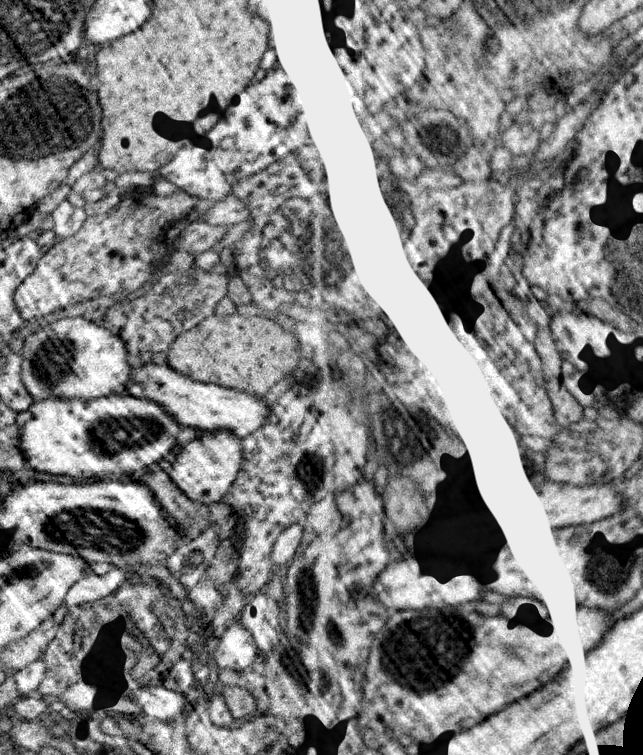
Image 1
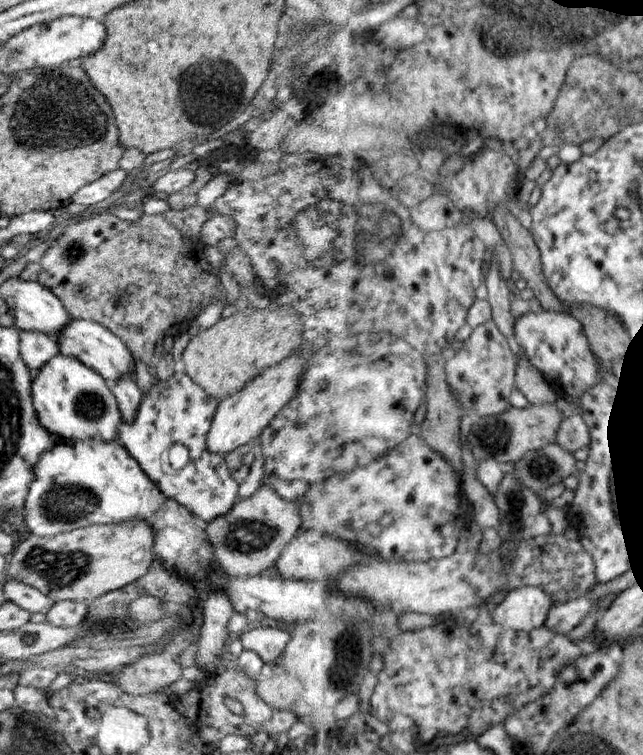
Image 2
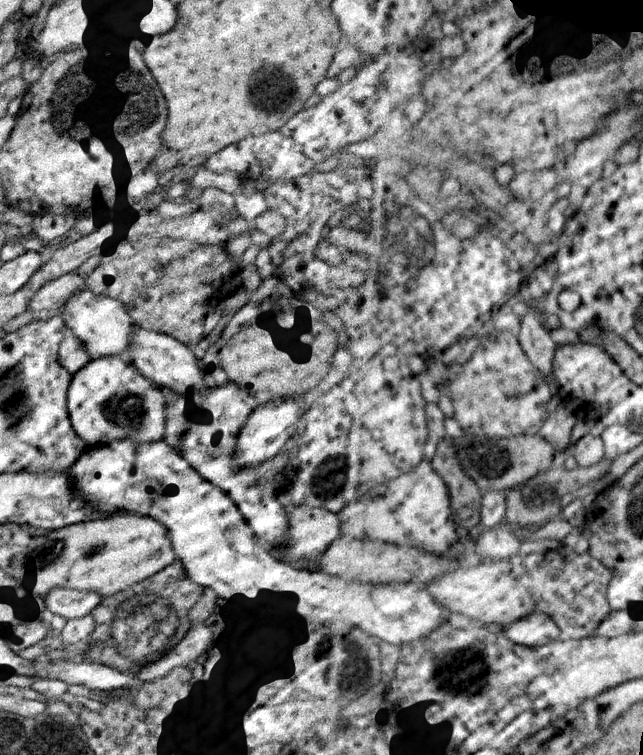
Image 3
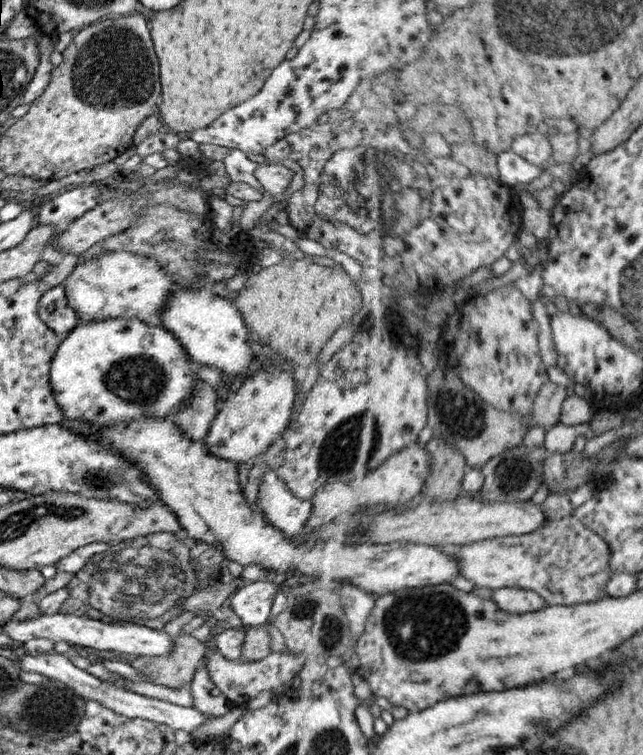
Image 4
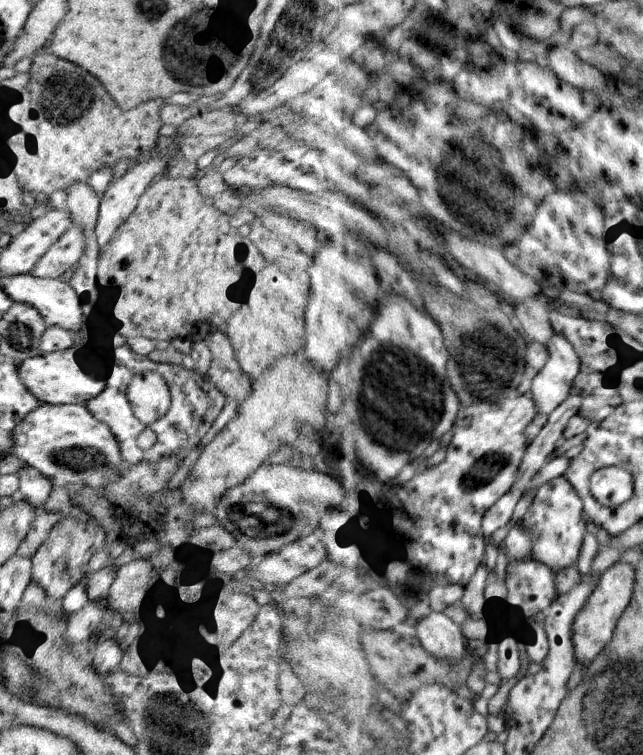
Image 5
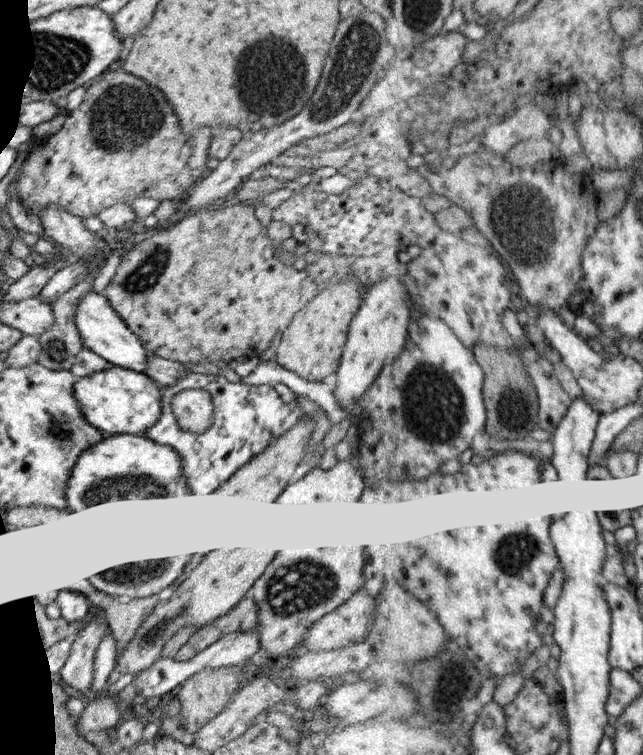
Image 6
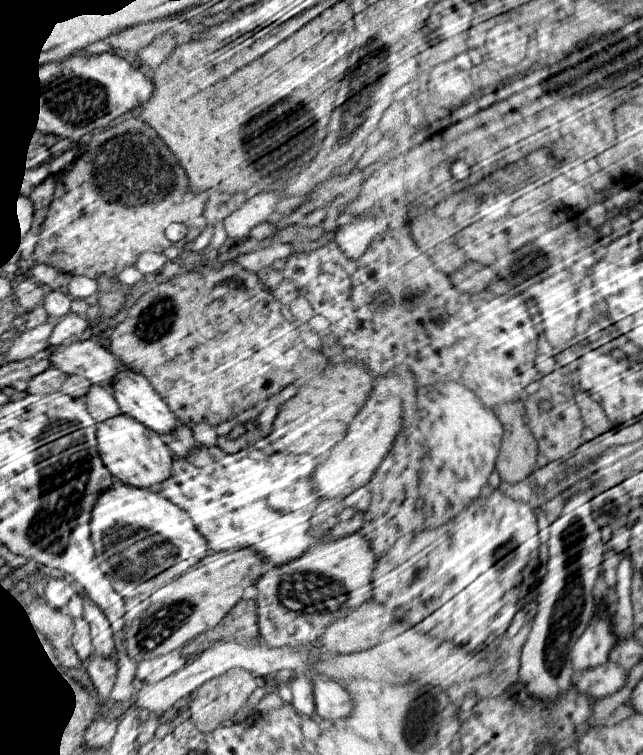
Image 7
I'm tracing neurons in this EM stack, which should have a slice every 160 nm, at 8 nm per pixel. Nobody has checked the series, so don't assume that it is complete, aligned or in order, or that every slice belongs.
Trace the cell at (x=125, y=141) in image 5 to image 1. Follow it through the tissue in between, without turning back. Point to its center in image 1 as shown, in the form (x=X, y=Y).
(x=36, y=127)

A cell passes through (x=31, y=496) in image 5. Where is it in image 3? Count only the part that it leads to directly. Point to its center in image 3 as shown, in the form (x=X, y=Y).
(x=69, y=605)

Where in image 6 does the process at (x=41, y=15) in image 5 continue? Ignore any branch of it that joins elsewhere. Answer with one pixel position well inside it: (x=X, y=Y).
(x=134, y=16)

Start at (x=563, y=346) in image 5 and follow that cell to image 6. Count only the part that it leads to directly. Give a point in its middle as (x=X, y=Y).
(x=584, y=624)

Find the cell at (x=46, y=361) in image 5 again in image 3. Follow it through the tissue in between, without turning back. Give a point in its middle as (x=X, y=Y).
(x=109, y=400)

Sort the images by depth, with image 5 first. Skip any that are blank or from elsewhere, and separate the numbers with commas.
5, 6, 7, 2, 3, 4, 1

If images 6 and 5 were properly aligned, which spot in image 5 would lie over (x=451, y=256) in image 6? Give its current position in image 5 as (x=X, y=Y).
(x=401, y=235)

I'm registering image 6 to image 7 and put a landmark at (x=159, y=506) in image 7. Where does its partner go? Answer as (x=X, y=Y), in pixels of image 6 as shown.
(x=164, y=452)

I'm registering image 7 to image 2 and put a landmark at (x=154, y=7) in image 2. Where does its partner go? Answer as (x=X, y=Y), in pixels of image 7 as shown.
(x=221, y=61)

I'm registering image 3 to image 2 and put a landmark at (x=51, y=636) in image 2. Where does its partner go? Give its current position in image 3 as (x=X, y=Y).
(x=76, y=639)

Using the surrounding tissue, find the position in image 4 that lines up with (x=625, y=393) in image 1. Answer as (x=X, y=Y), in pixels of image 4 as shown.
(x=608, y=414)

